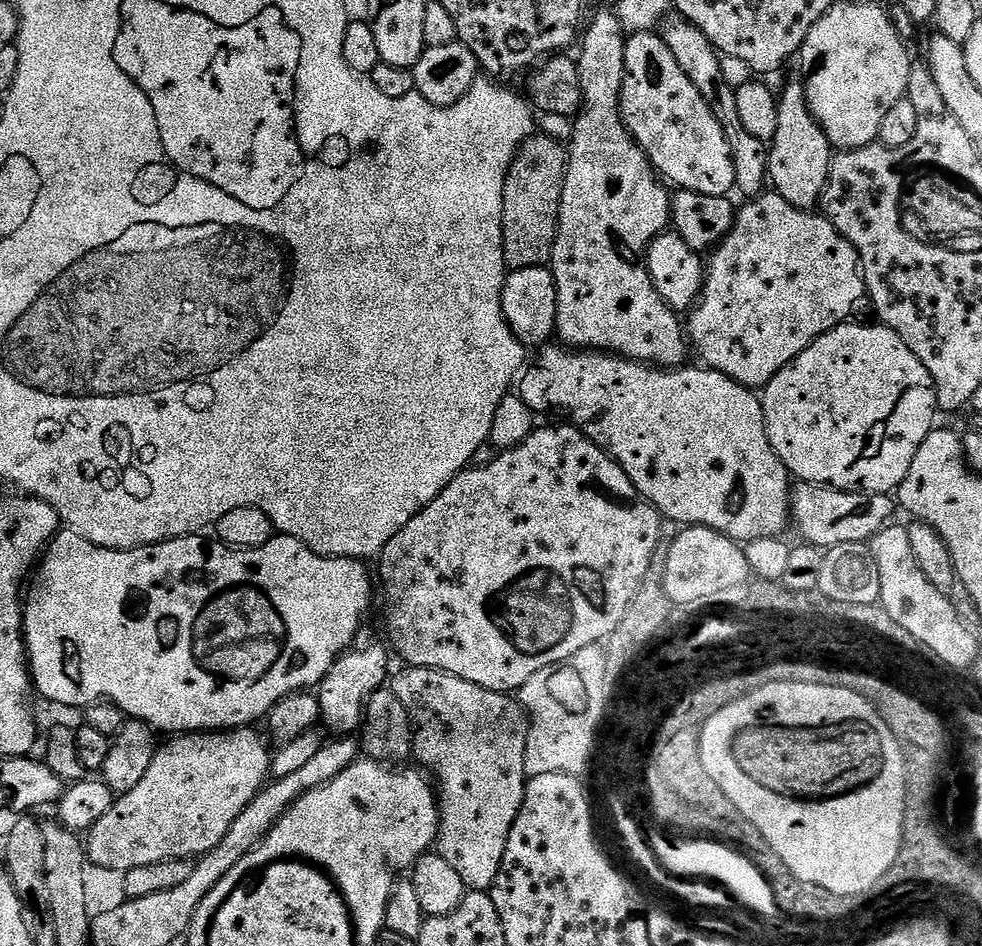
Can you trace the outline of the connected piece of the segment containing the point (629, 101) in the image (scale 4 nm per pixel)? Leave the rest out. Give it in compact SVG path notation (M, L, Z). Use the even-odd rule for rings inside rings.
M655 31L629 35L624 49L626 70L620 114L653 168L669 185L676 184L672 186L685 192L728 196L736 188L732 147L718 118L714 118L714 110L698 94L698 86L682 74L682 66L670 54L663 35Z

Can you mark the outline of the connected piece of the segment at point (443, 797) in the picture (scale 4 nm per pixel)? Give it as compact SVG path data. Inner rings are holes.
M404 666L401 669L397 676L395 673L390 687L398 694L402 706L406 706L412 723L415 763L431 773L438 785L440 829L435 851L461 876L465 889L488 892L494 878L498 878L498 866L502 866L502 854L506 854L506 838L510 838L514 818L518 818L518 810L522 810L524 786L530 779L526 770L528 714L519 699L486 690L474 682L466 682L466 678L429 668Z

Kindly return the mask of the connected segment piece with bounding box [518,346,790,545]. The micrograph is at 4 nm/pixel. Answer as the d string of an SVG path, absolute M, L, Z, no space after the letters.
M548 346L539 353L536 365L529 367L523 373L518 384L519 399L532 410L533 413L552 412L557 408L560 412L572 416L571 423L580 429L587 440L592 440L607 451L608 455L622 466L627 474L629 482L640 491L644 498L651 502L663 519L673 519L687 526L703 526L713 528L731 540L741 545L749 544L760 538L779 537L784 527L790 524L790 473L788 467L780 461L774 446L770 446L770 438L764 421L764 406L761 397L755 391L738 382L734 382L726 374L714 372L707 366L700 368L688 368L689 366L677 366L665 368L645 364L639 360L626 360L619 354L601 354L591 350L569 350L567 347L552 348Z

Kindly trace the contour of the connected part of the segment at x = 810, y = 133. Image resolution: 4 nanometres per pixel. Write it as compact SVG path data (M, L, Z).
M799 79L792 80L784 89L779 89L778 130L770 141L768 150L768 178L771 187L790 206L805 210L815 209L824 199L824 188L832 165L834 149L826 138L822 126L814 118L808 105L806 90Z

